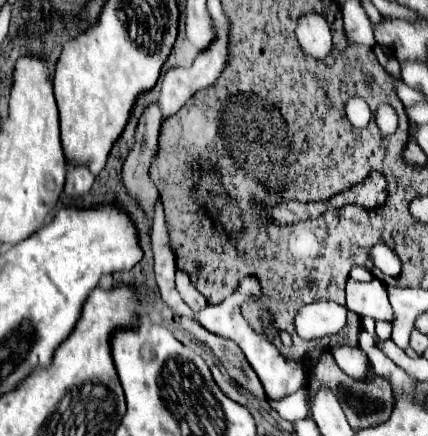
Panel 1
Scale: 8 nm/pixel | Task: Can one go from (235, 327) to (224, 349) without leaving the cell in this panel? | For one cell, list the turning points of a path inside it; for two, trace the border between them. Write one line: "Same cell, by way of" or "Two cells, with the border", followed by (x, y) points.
Two cells, with the border (216, 336), (233, 340), (233, 343), (236, 343), (237, 347), (241, 348), (245, 359), (249, 362), (249, 367), (252, 367), (256, 374)

